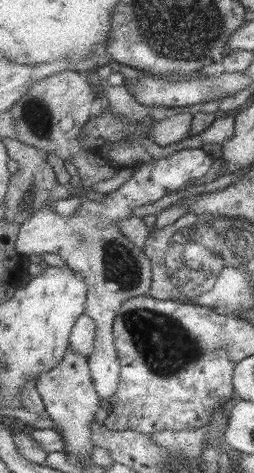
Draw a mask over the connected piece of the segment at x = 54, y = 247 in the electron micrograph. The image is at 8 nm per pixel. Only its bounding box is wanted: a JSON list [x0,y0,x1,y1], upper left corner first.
[17,149,215,400]

